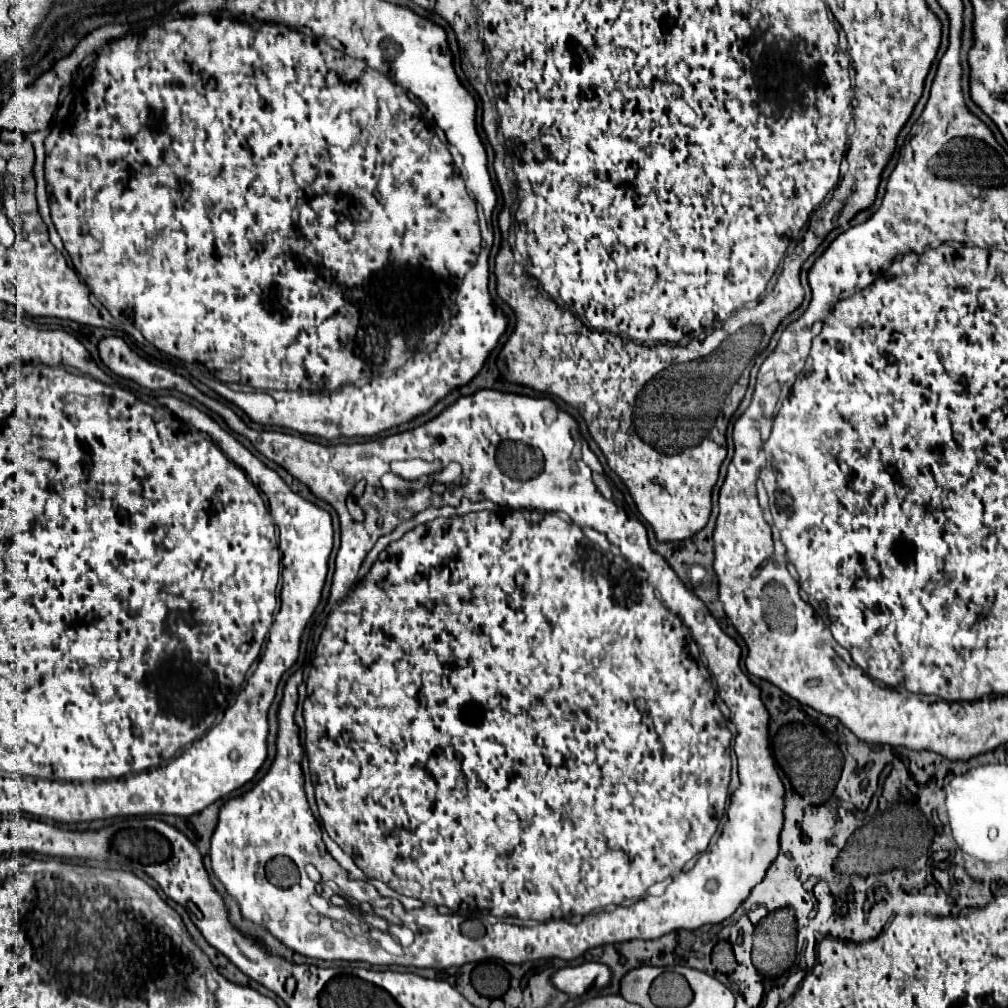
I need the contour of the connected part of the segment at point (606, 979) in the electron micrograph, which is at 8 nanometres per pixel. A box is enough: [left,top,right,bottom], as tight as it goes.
[553,962,611,996]

